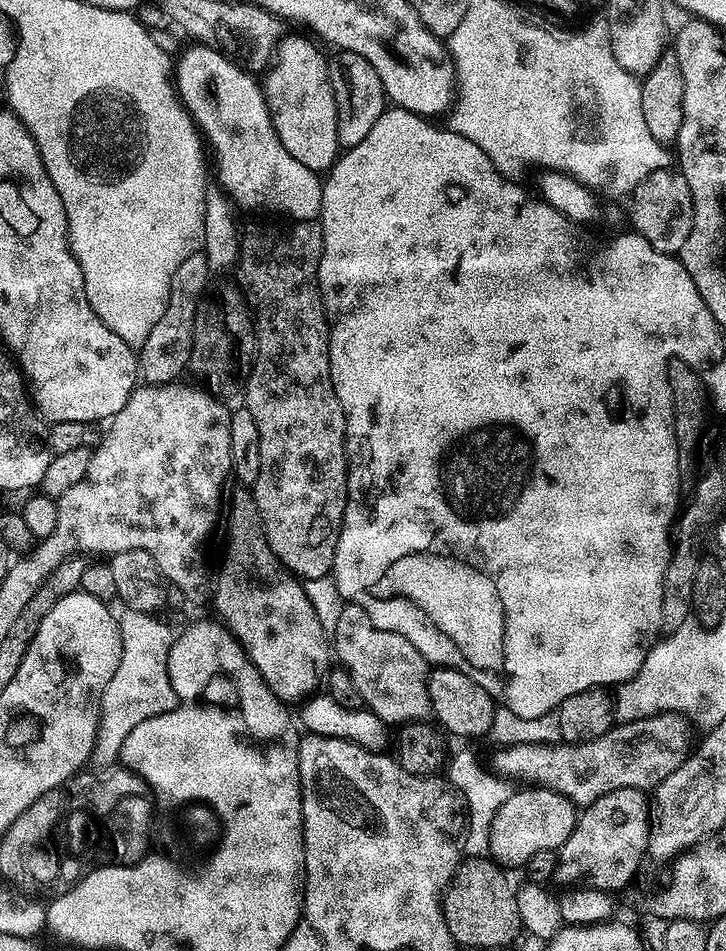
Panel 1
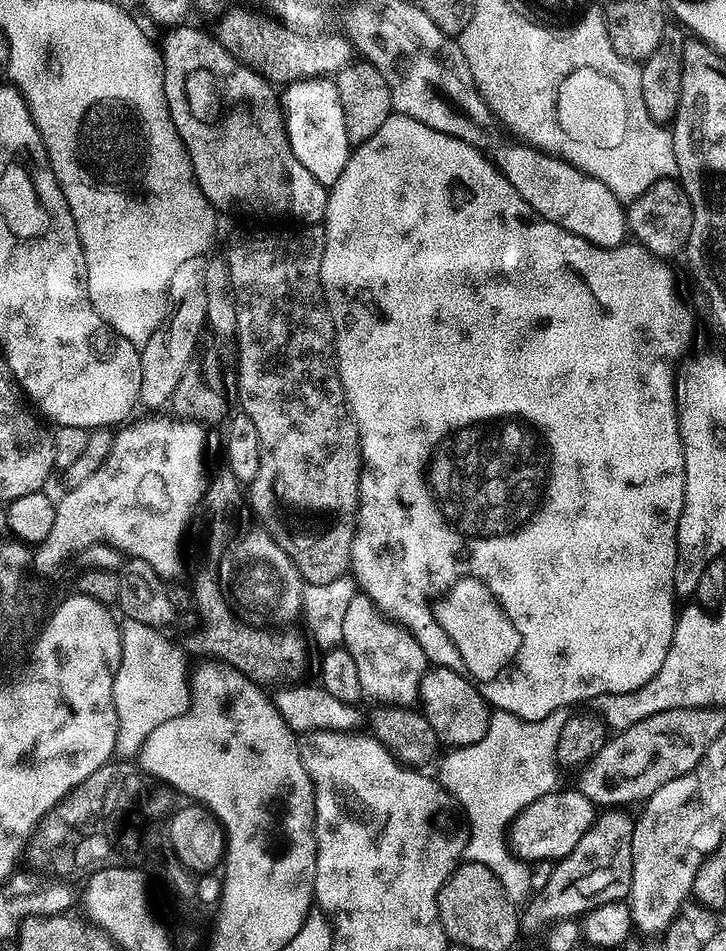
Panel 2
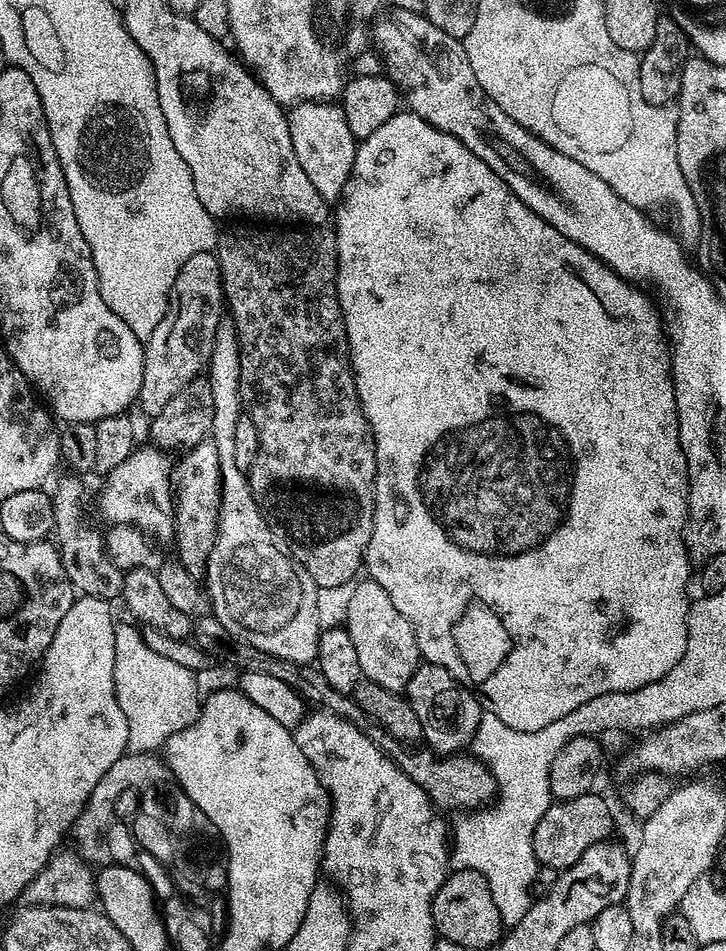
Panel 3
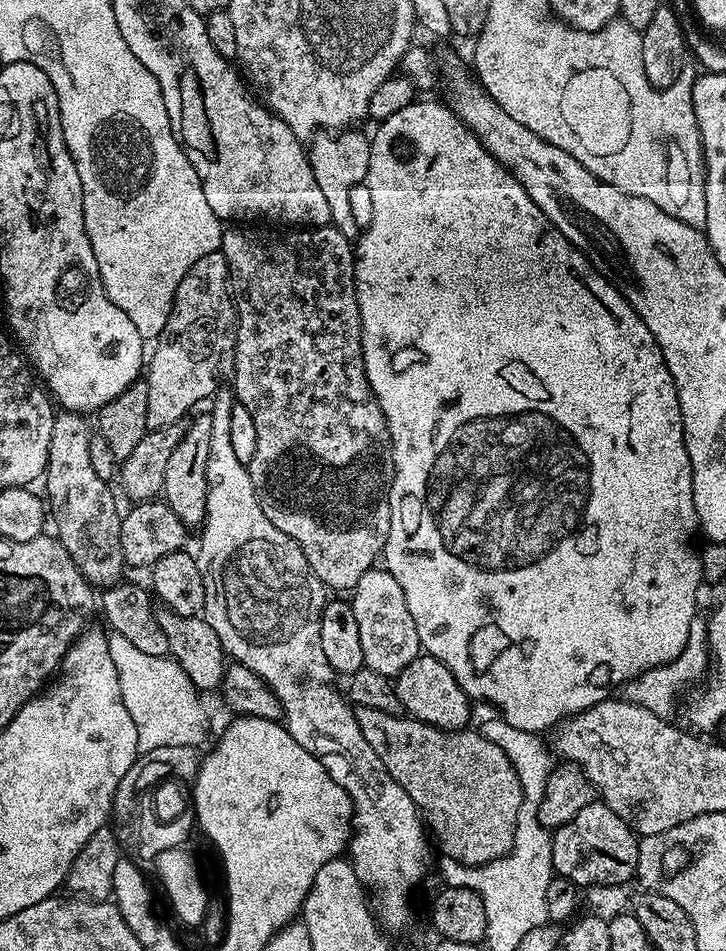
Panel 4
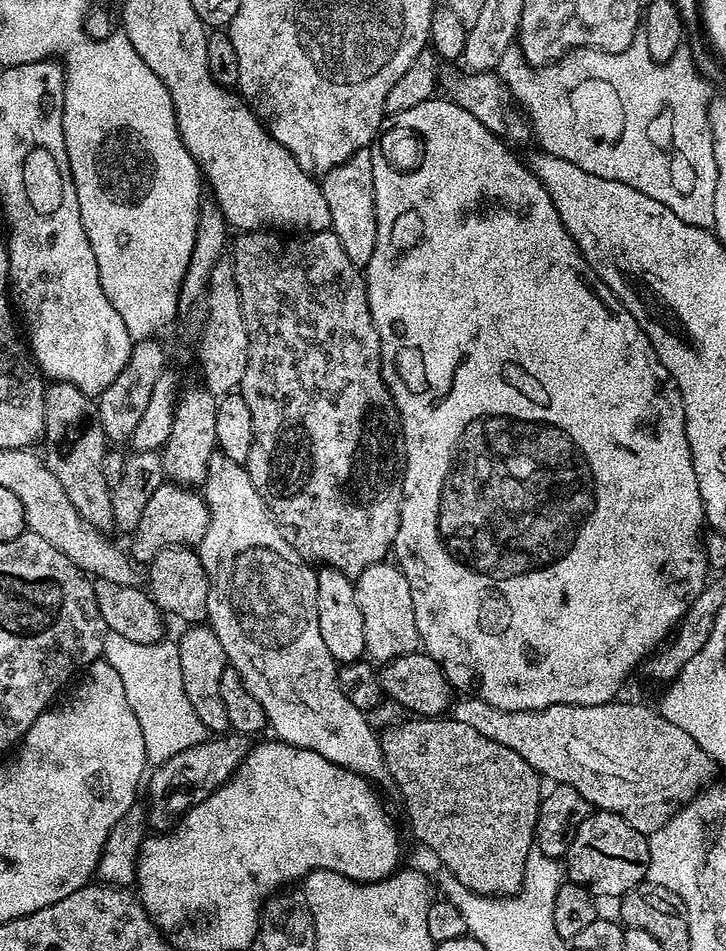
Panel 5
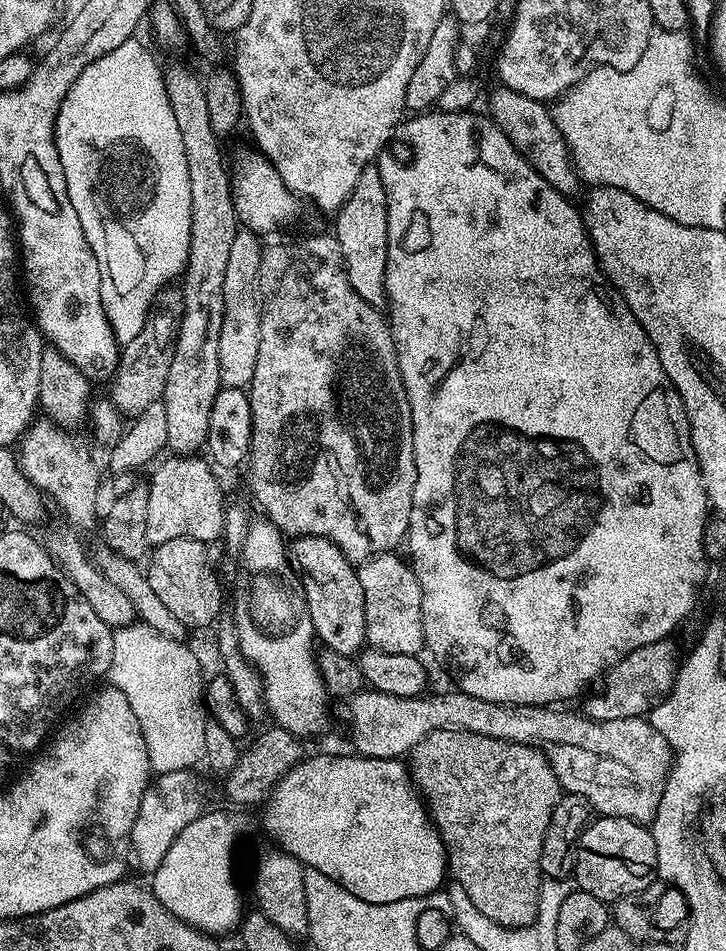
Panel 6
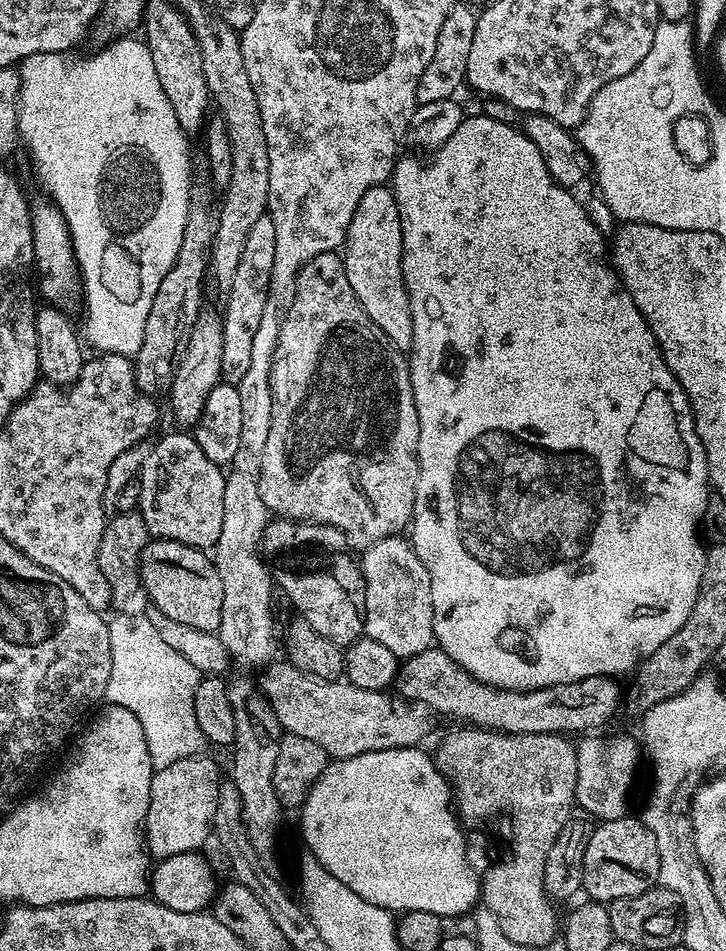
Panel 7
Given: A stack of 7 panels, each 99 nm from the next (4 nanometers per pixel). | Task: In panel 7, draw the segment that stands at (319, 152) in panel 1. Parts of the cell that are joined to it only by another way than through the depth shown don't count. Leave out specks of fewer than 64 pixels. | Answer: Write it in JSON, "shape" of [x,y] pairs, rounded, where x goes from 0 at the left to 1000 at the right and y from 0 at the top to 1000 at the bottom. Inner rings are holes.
{"shape":[[[521,193],[499,204],[499,212],[493,212],[488,229],[482,229],[471,272],[477,292],[482,292],[482,305],[488,305],[488,313],[493,313],[510,339],[515,339],[515,343],[521,343],[521,347],[532,351],[544,366],[562,368],[567,365],[570,339],[554,284],[555,266],[554,233],[545,216],[545,205],[539,197]]]}

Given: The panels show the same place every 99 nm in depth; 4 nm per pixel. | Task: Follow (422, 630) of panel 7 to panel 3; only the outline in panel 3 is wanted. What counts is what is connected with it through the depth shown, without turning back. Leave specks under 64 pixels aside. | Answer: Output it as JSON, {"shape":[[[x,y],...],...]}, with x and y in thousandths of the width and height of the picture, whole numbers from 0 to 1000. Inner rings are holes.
{"shape":[[[511,608],[492,609],[485,620],[479,627],[477,659],[493,683],[493,700],[500,714],[539,728],[555,729],[581,697],[576,661],[551,644],[550,637],[522,611]]]}

